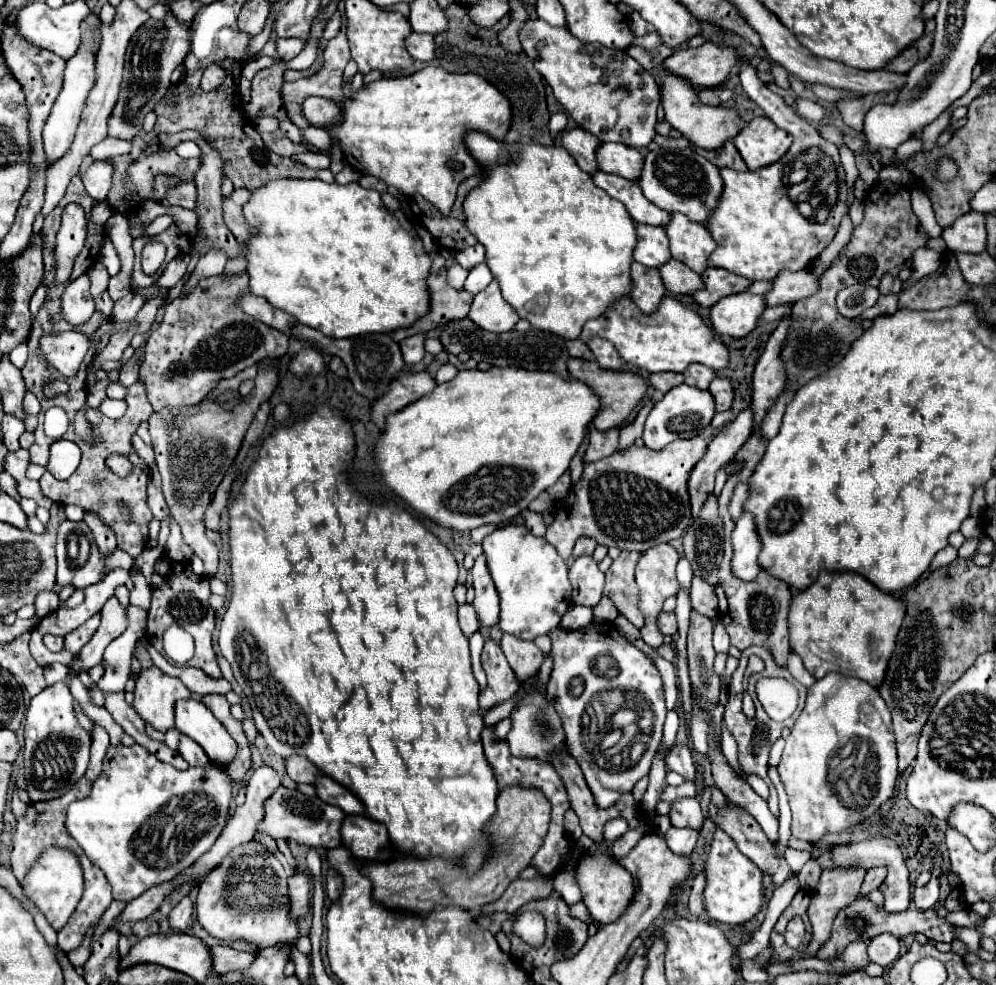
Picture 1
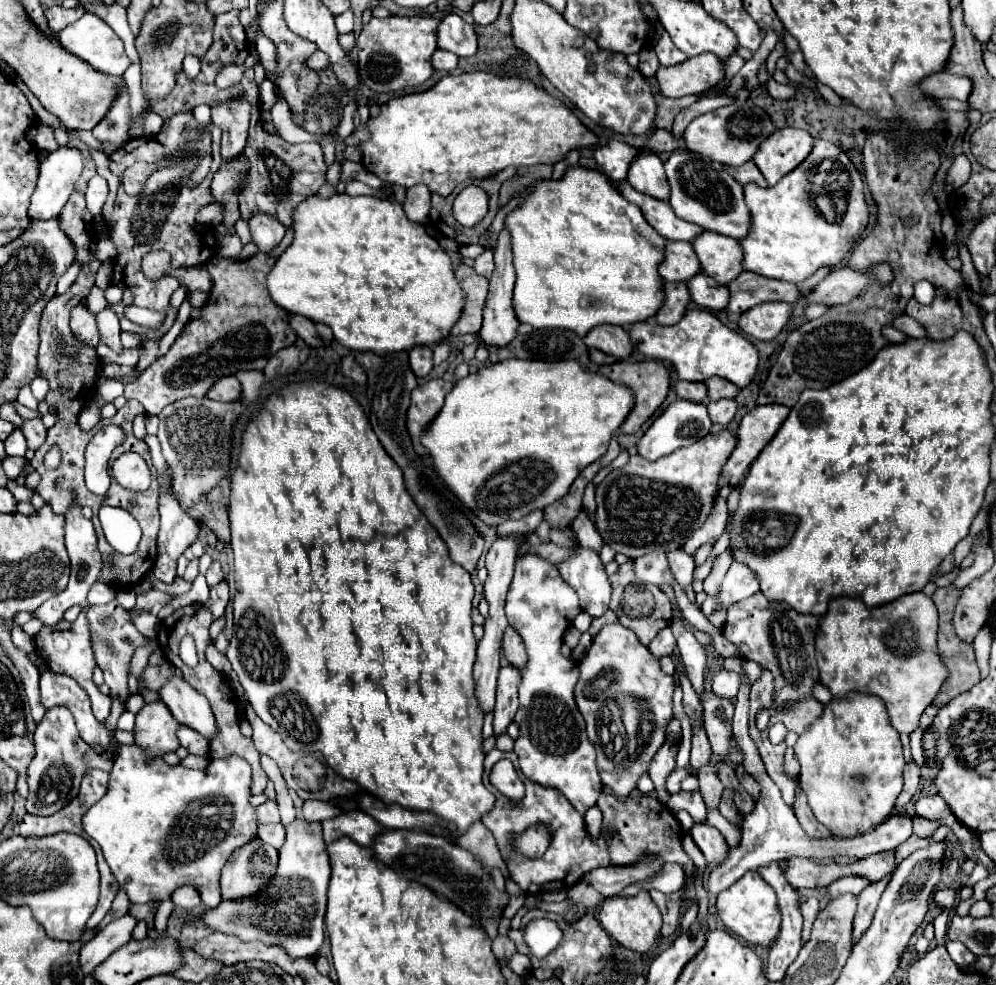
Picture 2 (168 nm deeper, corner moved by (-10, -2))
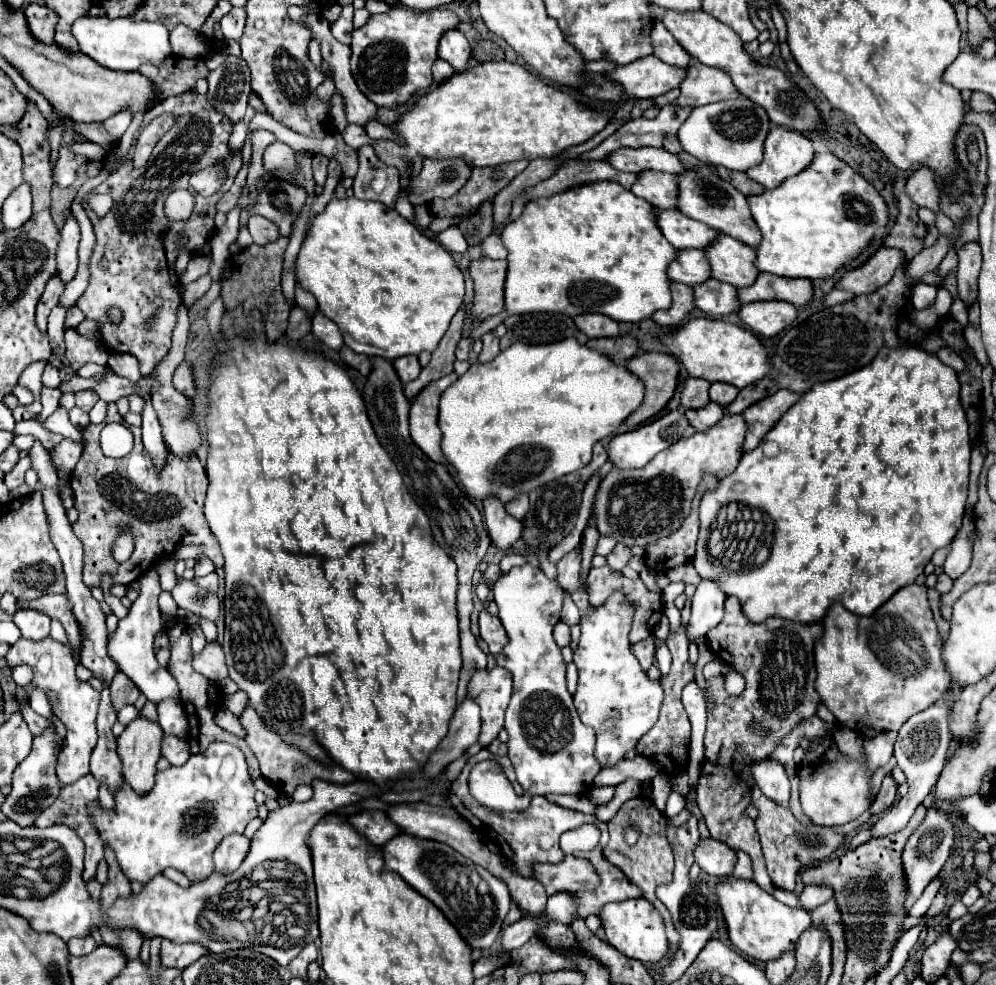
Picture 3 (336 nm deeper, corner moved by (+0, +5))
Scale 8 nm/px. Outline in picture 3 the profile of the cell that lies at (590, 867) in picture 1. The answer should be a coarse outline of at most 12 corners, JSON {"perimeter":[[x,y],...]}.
{"perimeter":[[645,898],[601,908],[607,942],[641,962],[667,954],[663,920]]}

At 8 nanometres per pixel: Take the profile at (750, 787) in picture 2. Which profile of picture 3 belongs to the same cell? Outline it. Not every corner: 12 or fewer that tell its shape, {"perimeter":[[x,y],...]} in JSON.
{"perimeter":[[751,790],[767,872],[793,890],[803,866],[845,842]]}

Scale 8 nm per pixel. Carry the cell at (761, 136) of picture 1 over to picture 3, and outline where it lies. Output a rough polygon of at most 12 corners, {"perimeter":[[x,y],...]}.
{"perimeter":[[777,126],[747,174],[765,188],[801,172],[815,150]]}

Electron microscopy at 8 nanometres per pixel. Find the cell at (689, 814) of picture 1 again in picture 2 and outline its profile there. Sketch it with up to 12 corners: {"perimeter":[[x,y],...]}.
{"perimeter":[[695,823],[691,835],[709,867],[727,857],[729,845],[707,823]]}

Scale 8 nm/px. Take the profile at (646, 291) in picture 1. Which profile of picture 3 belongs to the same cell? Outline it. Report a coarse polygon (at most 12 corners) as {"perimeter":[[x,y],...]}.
{"perimeter":[[671,282],[669,310],[651,318],[659,326],[681,326],[693,310],[693,288]]}

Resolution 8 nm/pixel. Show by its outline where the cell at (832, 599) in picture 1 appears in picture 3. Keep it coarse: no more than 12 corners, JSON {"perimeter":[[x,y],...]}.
{"perimeter":[[927,586],[865,618],[835,602],[815,690],[899,730],[949,688]]}

